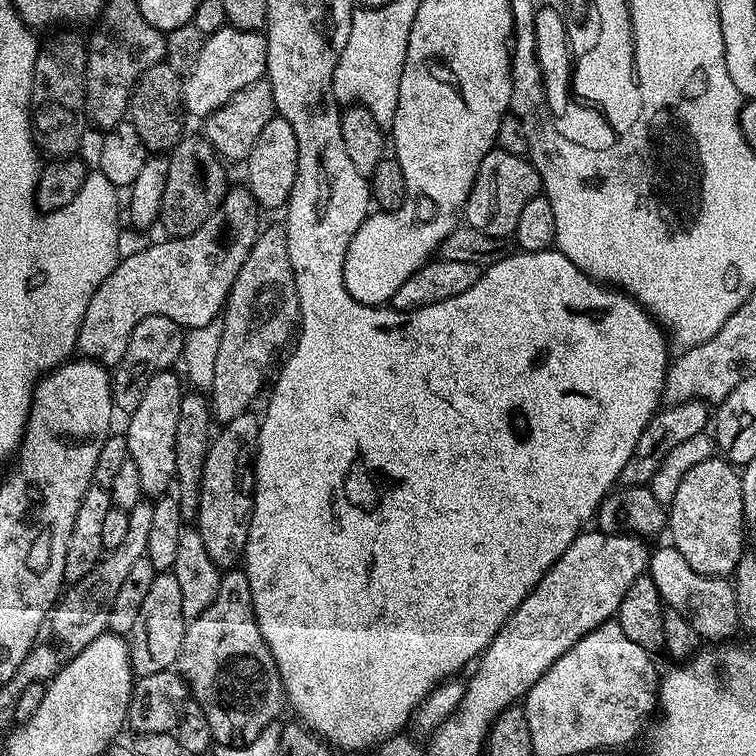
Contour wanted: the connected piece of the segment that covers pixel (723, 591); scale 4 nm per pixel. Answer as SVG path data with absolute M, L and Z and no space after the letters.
M665 546L651 553L648 558L647 576L653 580L660 598L669 609L682 614L694 626L704 642L724 642L738 632L738 602L731 579L722 576L698 574L682 554L671 546Z

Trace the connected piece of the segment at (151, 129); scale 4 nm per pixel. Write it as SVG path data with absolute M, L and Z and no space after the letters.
M166 62L150 66L138 77L128 100L127 119L138 130L138 135L147 146L149 153L168 154L185 135L184 85L181 73L175 72Z

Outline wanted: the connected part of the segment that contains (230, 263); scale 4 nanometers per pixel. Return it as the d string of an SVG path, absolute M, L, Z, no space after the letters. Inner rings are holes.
M229 187L222 198L218 210L194 230L189 236L173 236L163 238L149 248L140 248L128 257L121 259L116 268L94 290L90 298L90 306L86 306L84 321L76 339L76 352L85 360L94 360L105 366L115 366L120 363L122 354L126 354L126 342L130 342L130 334L134 334L134 326L147 316L161 316L178 322L181 328L191 330L213 323L223 313L228 295L234 286L234 278L238 278L238 270L246 262L246 254L254 246L258 233L261 231L261 209L247 187Z

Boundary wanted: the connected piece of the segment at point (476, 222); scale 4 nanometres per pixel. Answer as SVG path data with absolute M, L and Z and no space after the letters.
M495 147L482 158L482 166L478 166L478 174L474 178L474 186L464 204L462 213L467 227L482 230L482 234L508 238L515 233L518 226L518 214L522 214L526 202L541 191L540 176L536 172L531 159L506 153Z

